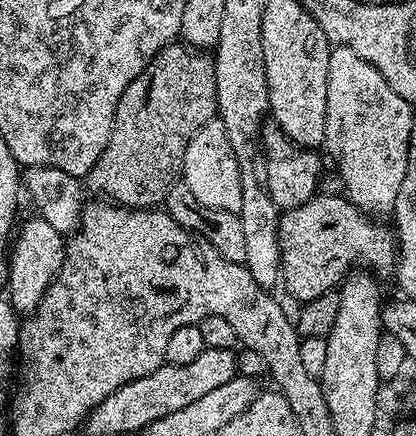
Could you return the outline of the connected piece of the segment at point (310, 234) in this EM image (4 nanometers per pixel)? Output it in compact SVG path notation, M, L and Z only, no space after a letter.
M320 192L318 195L311 197L305 203L301 203L301 207L293 207L292 209L284 209L279 215L279 230L277 231L277 239L279 240L279 271L281 274L282 288L287 288L287 293L293 300L298 303L306 303L317 299L321 295L332 292L336 287L342 285L344 277L351 272L355 266L362 267L371 273L378 275L380 278L390 278L395 271L395 263L397 260L397 238L395 230L390 224L382 225L384 222L379 219L372 220L366 213L362 213L352 201L347 200L346 196L338 195L334 197L331 193Z

